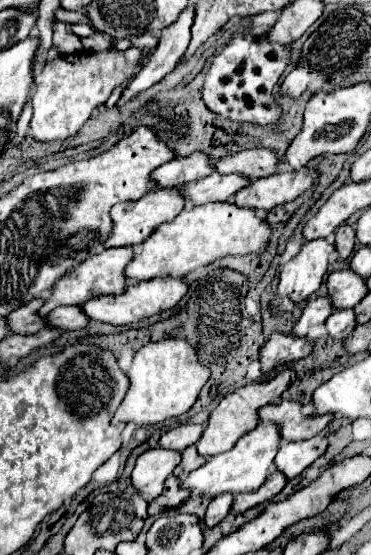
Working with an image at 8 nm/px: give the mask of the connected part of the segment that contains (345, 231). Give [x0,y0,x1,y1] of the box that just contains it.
[335,226,355,260]

